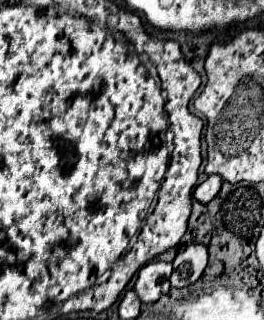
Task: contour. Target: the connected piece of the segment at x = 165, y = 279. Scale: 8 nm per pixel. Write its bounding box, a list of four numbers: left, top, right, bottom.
[134,261,172,303]

